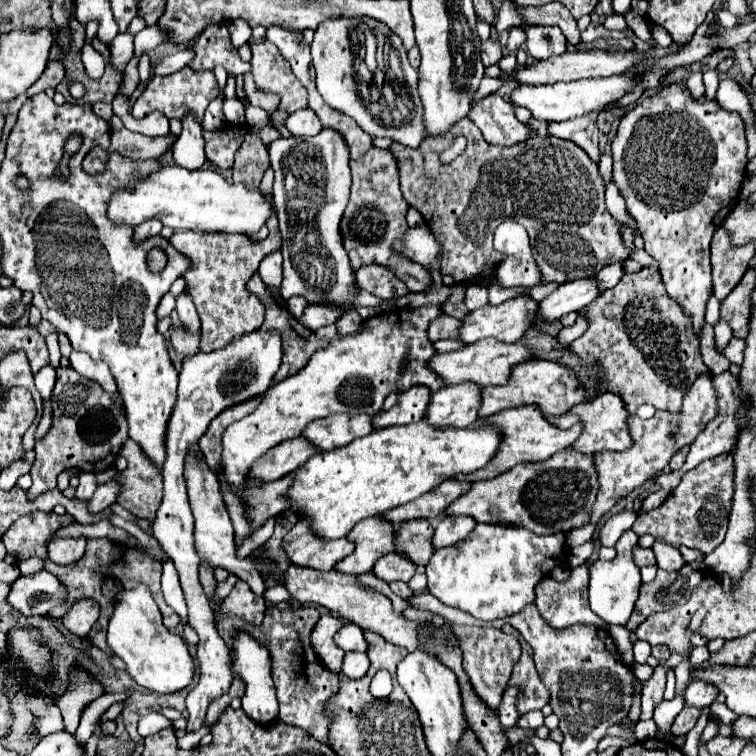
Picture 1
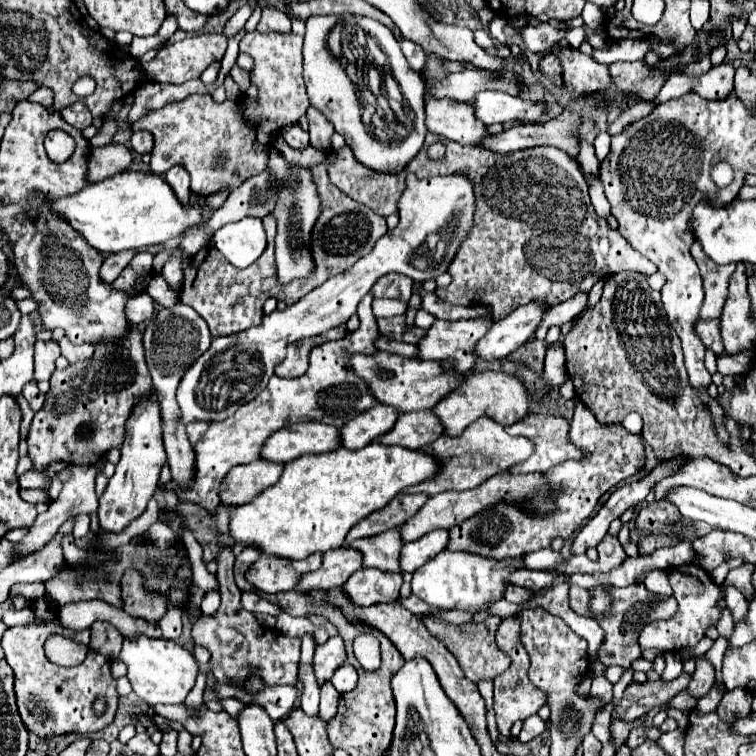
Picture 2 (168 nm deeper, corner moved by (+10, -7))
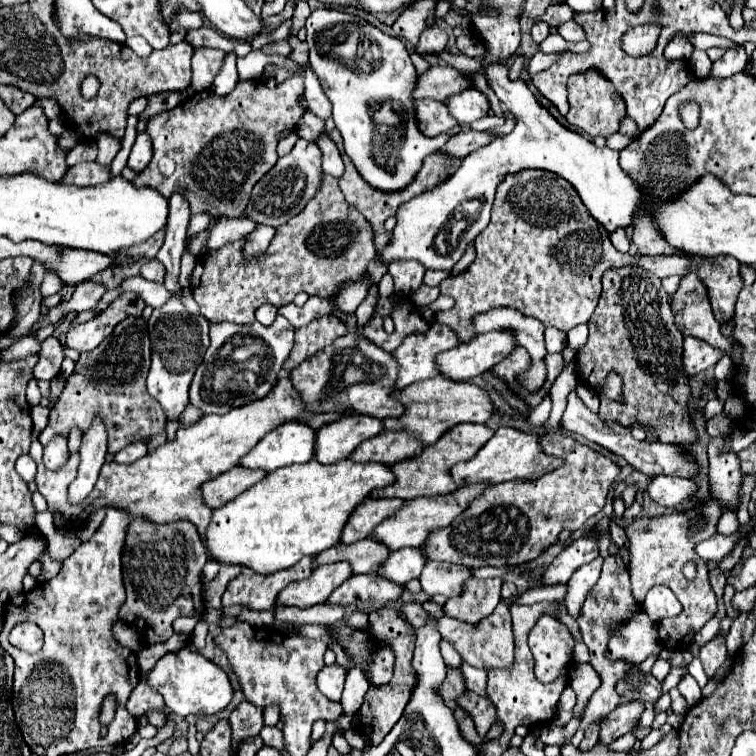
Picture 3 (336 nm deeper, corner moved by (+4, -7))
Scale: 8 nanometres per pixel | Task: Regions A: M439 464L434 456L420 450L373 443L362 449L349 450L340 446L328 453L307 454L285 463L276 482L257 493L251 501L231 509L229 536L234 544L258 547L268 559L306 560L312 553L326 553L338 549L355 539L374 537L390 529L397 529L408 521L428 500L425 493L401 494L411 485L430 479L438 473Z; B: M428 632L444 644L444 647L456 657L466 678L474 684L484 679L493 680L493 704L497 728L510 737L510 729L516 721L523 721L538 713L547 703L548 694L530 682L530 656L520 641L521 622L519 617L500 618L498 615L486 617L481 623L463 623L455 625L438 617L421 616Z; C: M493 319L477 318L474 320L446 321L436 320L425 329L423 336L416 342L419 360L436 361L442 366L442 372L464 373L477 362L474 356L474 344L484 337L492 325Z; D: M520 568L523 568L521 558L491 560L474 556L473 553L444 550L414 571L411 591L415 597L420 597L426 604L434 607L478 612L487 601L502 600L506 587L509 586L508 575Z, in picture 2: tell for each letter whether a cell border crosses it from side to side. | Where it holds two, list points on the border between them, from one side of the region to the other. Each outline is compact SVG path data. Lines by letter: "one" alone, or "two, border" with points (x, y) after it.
A: two, border (400, 494), (394, 496), (384, 506), (368, 516), (364, 516), (345, 535), (345, 543)
B: two, border (502, 619), (496, 629), (494, 640), (511, 662), (508, 668), (492, 679)
C: one
D: one

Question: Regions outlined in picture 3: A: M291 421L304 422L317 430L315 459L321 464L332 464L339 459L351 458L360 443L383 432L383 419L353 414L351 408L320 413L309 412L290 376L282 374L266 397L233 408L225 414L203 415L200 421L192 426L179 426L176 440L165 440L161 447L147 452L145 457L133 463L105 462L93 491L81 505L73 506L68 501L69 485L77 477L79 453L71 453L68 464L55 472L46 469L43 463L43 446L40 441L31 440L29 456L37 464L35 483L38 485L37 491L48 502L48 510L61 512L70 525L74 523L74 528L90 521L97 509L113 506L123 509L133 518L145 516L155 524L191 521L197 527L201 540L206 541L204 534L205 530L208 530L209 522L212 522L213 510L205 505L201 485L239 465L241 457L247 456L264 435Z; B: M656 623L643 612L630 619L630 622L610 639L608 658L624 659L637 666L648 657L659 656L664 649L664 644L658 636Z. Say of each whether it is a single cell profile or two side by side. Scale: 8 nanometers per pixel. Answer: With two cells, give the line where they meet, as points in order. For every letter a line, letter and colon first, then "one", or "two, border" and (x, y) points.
A: two, border (353, 414), (331, 420), (317, 430)
B: one

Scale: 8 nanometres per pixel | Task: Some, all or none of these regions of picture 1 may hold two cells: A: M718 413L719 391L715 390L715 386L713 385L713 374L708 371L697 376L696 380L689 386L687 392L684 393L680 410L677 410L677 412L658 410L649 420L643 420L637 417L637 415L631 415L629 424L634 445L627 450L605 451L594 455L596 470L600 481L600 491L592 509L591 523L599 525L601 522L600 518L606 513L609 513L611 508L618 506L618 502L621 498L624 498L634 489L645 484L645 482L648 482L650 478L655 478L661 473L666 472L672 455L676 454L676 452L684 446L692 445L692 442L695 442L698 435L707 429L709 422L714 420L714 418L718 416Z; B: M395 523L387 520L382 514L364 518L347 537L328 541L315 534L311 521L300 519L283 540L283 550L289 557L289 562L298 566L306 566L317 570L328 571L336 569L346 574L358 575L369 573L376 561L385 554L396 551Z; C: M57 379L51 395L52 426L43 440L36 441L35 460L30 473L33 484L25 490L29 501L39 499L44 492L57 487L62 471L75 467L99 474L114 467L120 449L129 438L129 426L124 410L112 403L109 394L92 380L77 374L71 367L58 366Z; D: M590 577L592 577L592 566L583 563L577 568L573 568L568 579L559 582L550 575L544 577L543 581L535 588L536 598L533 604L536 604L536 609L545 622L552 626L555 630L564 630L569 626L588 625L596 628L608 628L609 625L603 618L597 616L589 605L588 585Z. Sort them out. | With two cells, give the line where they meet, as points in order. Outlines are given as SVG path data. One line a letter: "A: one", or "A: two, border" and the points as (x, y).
A: one
B: two, border (346, 537), (354, 544), (354, 548), (335, 568)
C: one
D: one

